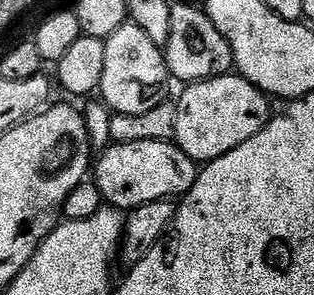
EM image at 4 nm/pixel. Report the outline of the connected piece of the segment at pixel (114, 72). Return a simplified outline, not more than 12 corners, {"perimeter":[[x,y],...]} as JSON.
{"perimeter":[[130,21],[105,40],[116,115],[168,102],[164,48]]}

